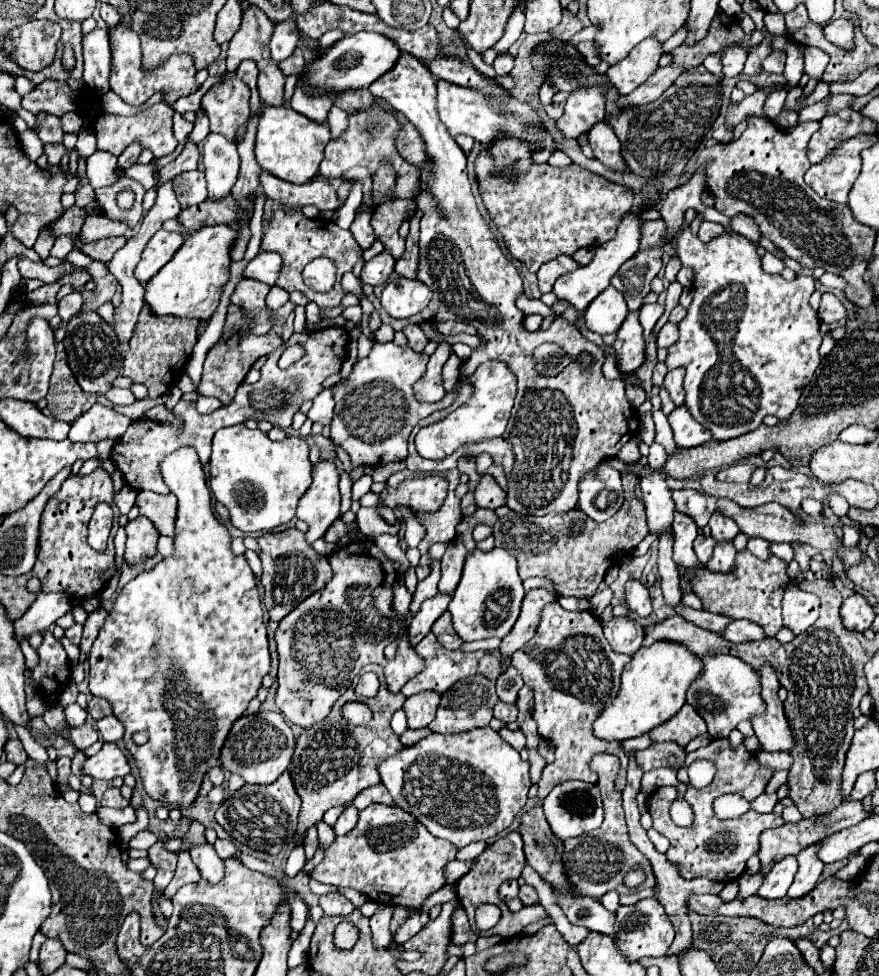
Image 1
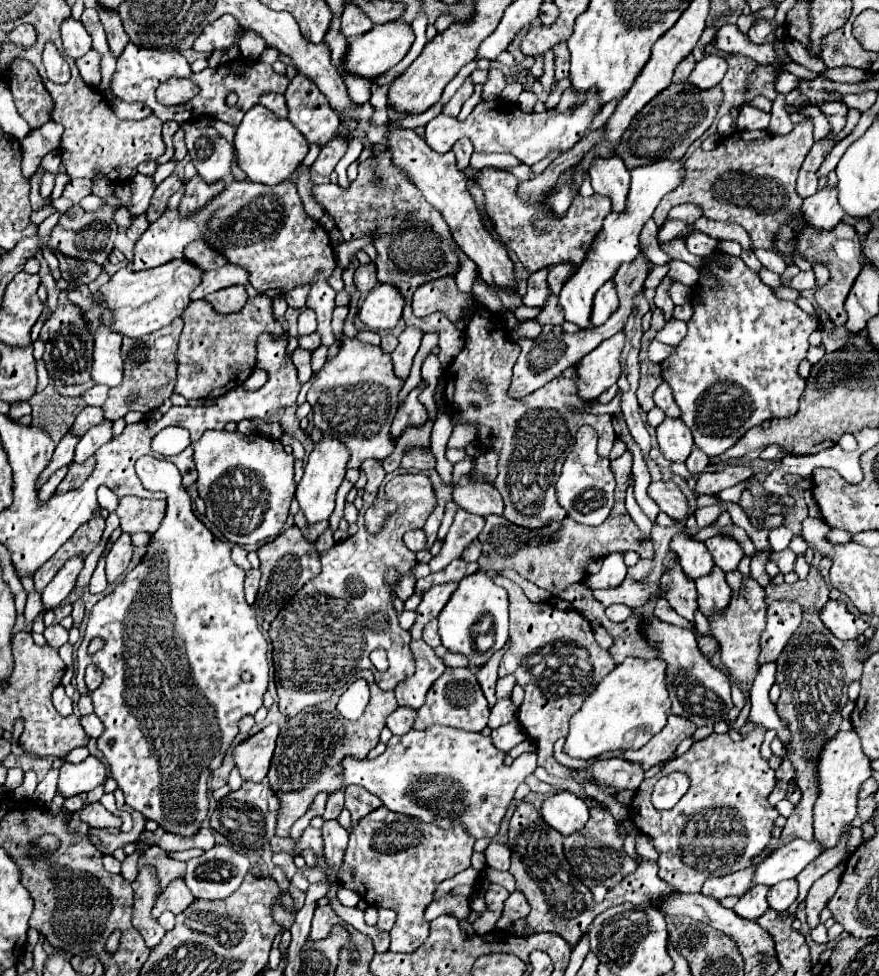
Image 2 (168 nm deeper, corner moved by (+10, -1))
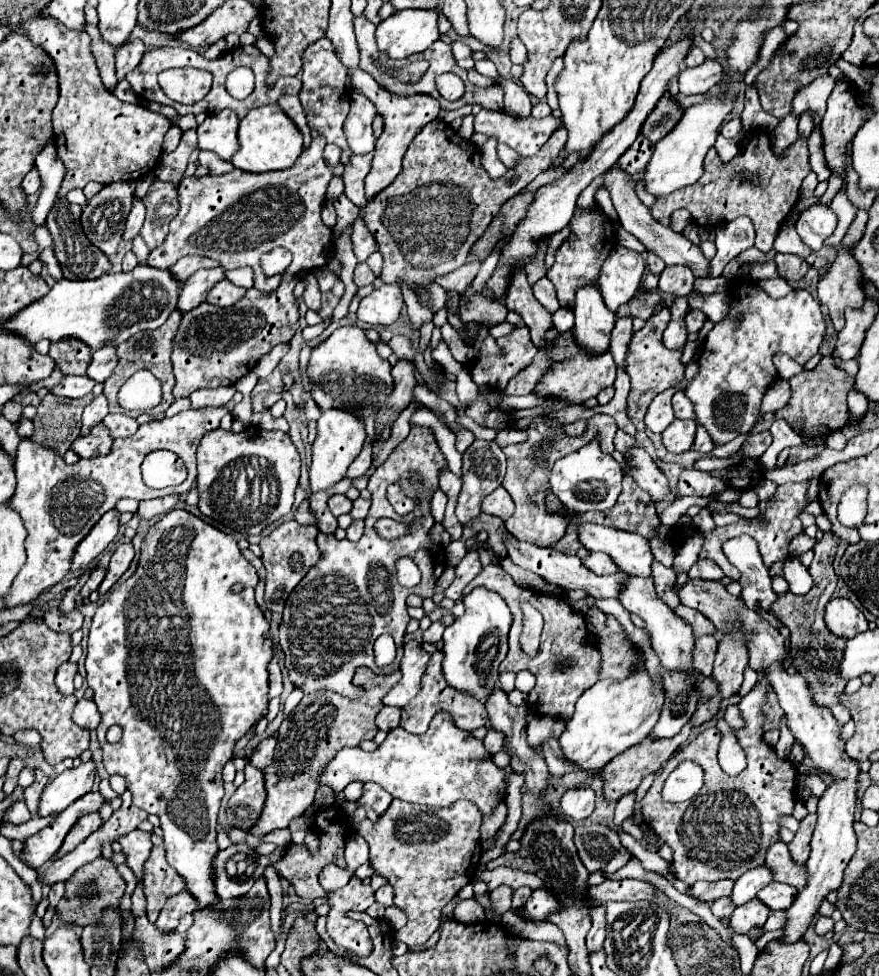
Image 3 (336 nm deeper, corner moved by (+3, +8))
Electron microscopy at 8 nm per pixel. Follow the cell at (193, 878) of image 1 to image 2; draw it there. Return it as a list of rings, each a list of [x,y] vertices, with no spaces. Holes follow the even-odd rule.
[[[174,880],[174,884],[168,884],[168,888],[162,892],[162,896],[156,900],[152,916],[158,918],[164,910],[172,910],[172,912],[182,912],[190,902],[194,900],[192,892],[186,888],[184,880]]]

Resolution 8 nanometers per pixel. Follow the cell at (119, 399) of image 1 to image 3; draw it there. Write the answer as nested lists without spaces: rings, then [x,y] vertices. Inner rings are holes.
[[[65,375],[59,385],[49,389],[49,393],[57,395],[57,397],[67,397],[67,399],[79,399],[79,397],[89,395],[93,391],[93,385],[95,385],[95,381],[91,381],[85,375],[81,375],[81,377]]]

